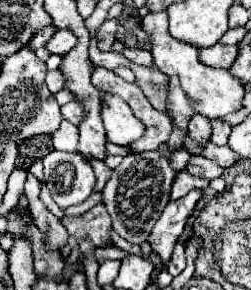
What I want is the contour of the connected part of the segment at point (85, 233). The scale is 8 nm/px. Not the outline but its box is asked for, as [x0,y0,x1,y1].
[61,203,111,247]

